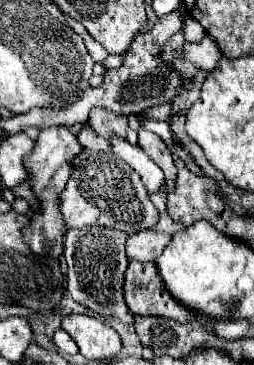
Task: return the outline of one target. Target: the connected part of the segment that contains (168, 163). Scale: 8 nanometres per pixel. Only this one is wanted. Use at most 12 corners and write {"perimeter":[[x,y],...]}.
{"perimeter":[[138,131],[138,145],[164,171],[174,189],[176,167],[166,143],[152,131]]}

